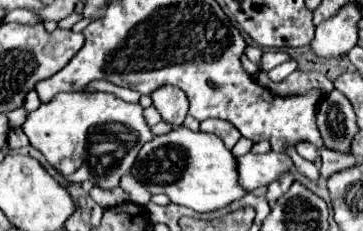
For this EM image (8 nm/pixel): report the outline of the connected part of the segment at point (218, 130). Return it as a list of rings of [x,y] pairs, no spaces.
[[[217,118],[201,122],[201,132],[211,132],[211,134],[219,136],[229,150],[231,150],[231,148],[237,144],[237,140],[241,138],[239,130],[237,130],[233,124],[225,122],[225,120],[217,120]]]

